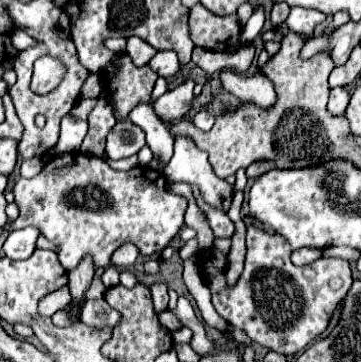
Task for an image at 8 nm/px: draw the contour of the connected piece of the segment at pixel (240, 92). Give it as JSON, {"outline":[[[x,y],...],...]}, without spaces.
{"outline":[[[226,70],[222,72],[222,84],[224,88],[234,94],[240,102],[252,102],[264,110],[272,108],[278,100],[276,96],[276,90],[274,90],[274,84],[260,72],[256,72],[254,76],[242,76],[242,74],[236,74],[232,70]]]}

